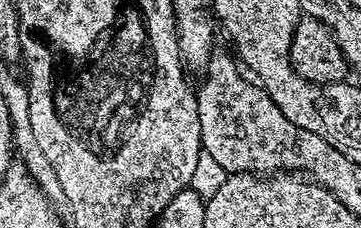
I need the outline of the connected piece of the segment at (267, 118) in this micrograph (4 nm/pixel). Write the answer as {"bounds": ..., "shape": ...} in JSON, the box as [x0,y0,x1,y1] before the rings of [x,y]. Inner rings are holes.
{"bounds":[197,46,333,186],"shape":[[[229,46],[219,47],[210,56],[205,83],[199,86],[197,93],[201,149],[209,152],[229,174],[273,176],[278,172],[306,170],[309,173],[306,175],[319,186],[333,182],[329,162],[325,162],[325,139],[291,124],[291,120],[279,112],[267,91],[253,79],[253,71],[231,52]]]}

